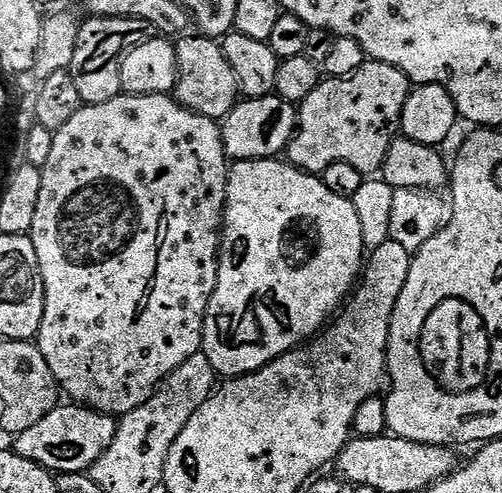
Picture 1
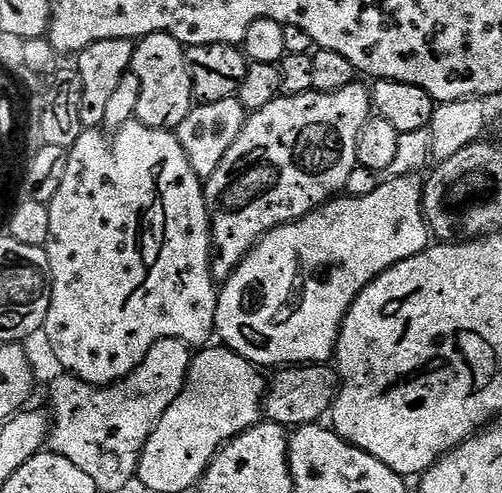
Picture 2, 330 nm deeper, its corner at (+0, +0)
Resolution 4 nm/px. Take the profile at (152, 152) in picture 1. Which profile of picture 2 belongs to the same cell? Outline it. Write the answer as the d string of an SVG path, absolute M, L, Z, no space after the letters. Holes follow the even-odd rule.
M133 118L111 133L109 142L105 133L100 130L81 131L78 142L68 149L66 175L62 178L62 186L58 186L58 194L47 204L50 214L50 238L46 245L48 265L52 271L52 301L46 314L46 322L42 336L48 339L56 360L65 373L84 380L87 384L103 386L117 384L126 378L146 358L146 354L160 340L181 340L189 346L204 346L216 332L216 298L217 281L212 278L210 270L210 254L212 253L212 223L208 221L208 207L204 197L204 184L198 174L190 166L190 158L186 158L186 150L182 150L180 140L175 131L166 128L151 128Z

